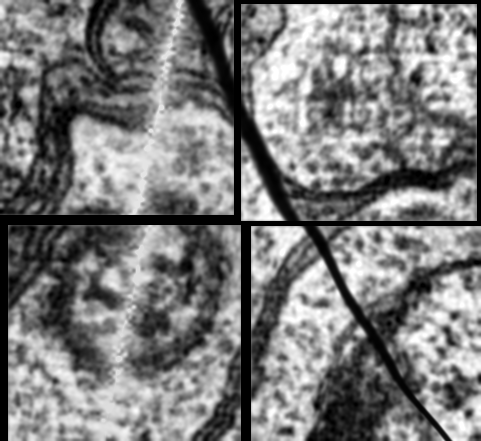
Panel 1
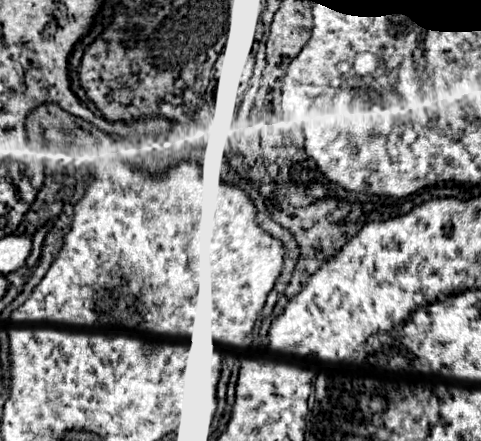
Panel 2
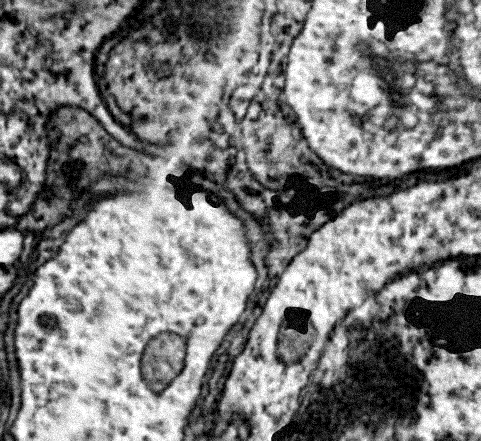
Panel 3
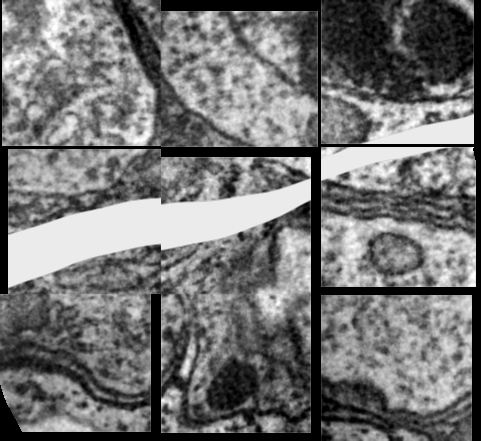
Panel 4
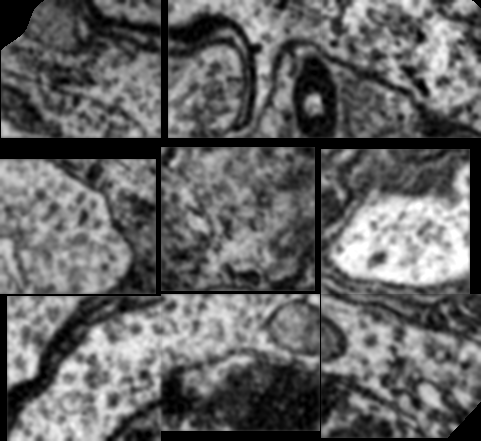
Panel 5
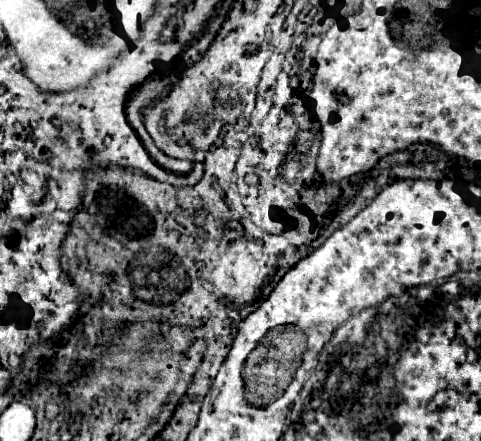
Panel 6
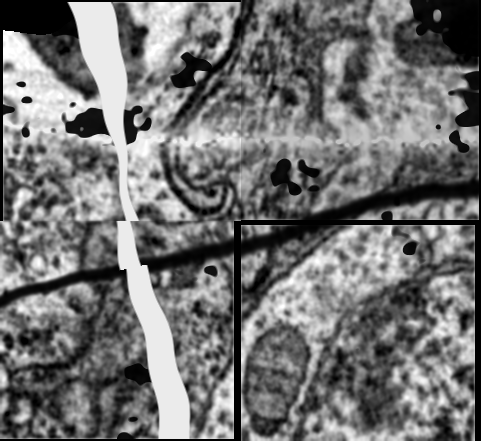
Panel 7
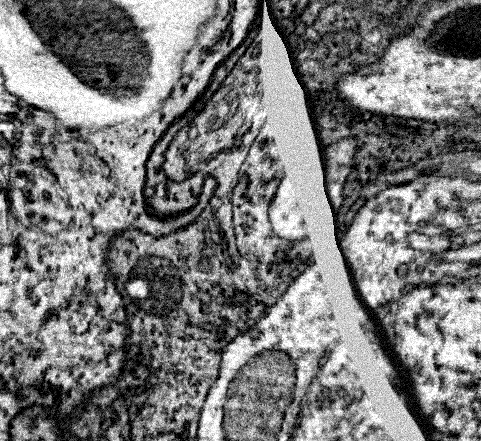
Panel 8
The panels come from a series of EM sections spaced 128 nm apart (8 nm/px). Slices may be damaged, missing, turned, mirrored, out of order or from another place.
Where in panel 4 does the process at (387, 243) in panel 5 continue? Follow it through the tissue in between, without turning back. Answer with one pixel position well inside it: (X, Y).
(461, 320)

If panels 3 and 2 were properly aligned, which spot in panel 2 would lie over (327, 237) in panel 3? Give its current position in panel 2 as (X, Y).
(334, 266)

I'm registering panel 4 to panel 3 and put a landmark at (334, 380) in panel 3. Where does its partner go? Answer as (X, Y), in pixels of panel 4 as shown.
(353, 67)

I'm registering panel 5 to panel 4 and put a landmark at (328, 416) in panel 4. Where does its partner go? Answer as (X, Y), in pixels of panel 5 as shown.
(408, 85)

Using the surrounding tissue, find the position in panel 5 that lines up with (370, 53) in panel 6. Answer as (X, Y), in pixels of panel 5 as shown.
(23, 212)

